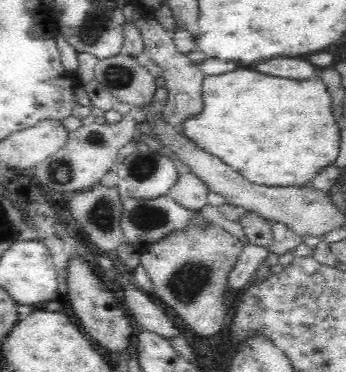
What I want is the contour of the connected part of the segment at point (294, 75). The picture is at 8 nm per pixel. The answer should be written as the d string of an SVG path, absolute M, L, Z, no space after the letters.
M275 57L269 61L259 61L253 65L253 69L267 75L289 79L310 79L316 74L316 66L307 59L293 59L293 57Z

